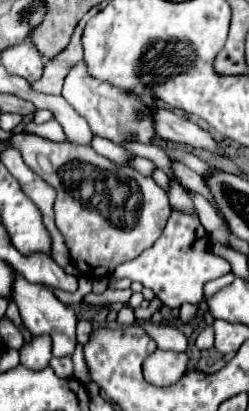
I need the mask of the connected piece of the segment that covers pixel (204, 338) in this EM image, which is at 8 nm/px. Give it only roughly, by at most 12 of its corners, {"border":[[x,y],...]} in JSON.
{"border":[[211,326],[199,334],[195,346],[207,350],[213,346],[213,328]]}

